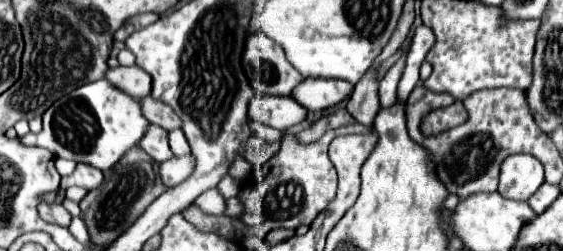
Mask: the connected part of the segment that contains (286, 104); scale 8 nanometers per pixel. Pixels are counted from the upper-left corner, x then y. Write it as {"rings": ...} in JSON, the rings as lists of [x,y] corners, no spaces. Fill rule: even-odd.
{"rings":[[[257,95],[249,103],[249,115],[269,127],[285,131],[307,119],[307,109],[293,101],[293,97]]]}

